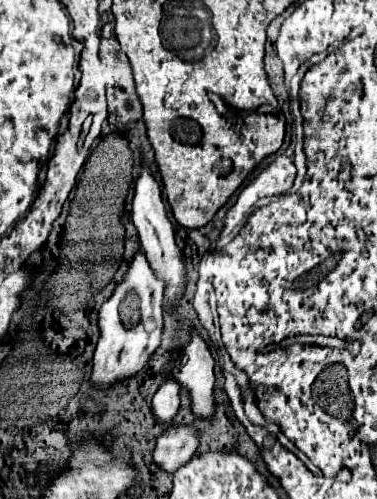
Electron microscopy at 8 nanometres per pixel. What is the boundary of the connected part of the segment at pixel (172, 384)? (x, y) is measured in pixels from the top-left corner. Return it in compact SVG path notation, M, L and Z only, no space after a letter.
M168 377L156 389L156 393L152 397L152 411L158 421L170 423L176 417L178 405L180 405L180 389L182 389L182 385L172 377Z

